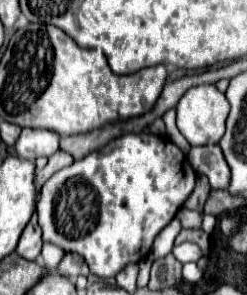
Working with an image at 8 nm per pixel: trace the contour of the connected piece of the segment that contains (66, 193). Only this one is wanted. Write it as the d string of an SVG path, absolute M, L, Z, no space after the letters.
M148 132L118 136L102 150L94 150L92 154L58 170L50 176L50 180L46 180L38 200L42 240L60 246L64 252L76 252L84 256L92 274L100 278L112 278L126 264L140 262L148 256L154 238L192 194L194 180L196 172L192 170L186 154L168 138Z

